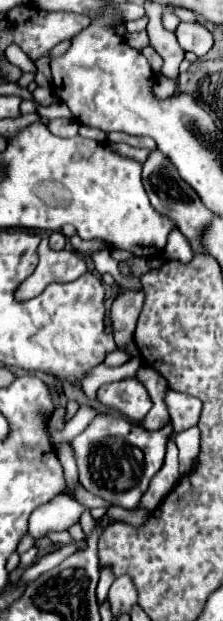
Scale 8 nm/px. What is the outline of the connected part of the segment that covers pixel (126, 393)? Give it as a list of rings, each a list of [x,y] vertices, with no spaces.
[[[123,378],[113,384],[103,384],[97,390],[97,400],[105,410],[115,410],[131,420],[143,420],[151,410],[151,398],[137,378]]]

